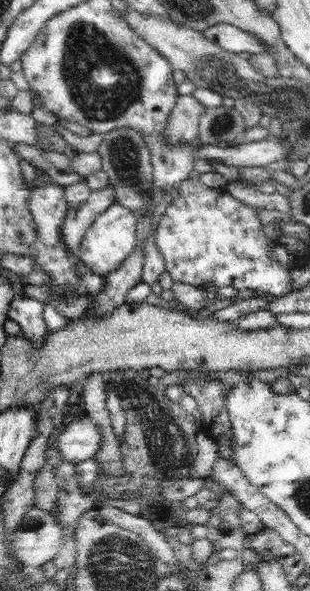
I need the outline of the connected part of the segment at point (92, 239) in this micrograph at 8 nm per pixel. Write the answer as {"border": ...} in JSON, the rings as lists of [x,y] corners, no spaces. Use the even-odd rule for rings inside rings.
{"border":[[[115,202],[107,210],[97,216],[87,229],[81,240],[79,258],[83,260],[94,273],[101,276],[117,270],[123,261],[136,248],[137,215],[128,208]]]}

